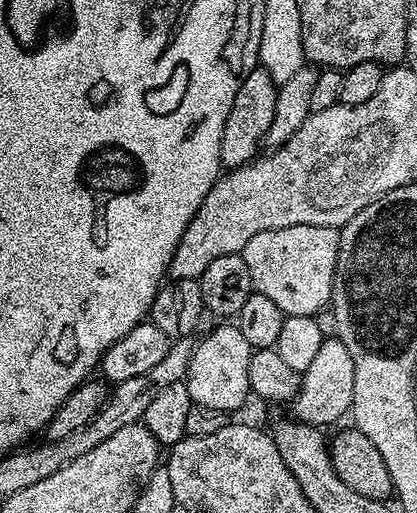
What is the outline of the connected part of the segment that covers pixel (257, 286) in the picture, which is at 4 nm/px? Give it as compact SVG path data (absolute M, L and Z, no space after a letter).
M335 226L274 228L250 236L250 244L242 251L255 293L274 300L285 316L319 315L319 310L332 300L332 285L340 247L340 232Z

